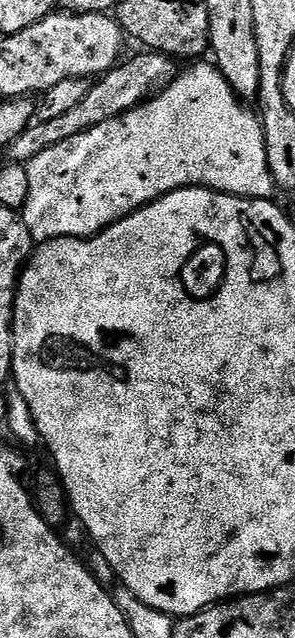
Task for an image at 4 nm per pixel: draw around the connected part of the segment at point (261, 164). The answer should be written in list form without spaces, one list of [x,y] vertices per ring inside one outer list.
[[[193,64],[190,70],[182,69],[178,73],[177,77],[174,78],[171,85],[165,87],[165,89],[159,91],[153,97],[146,100],[146,102],[139,103],[135,108],[131,108],[126,114],[120,114],[115,116],[115,120],[107,120],[103,124],[99,124],[95,128],[91,128],[87,132],[79,132],[79,136],[71,136],[67,140],[63,140],[59,144],[55,144],[51,148],[47,148],[45,152],[39,152],[39,156],[35,156],[30,160],[25,166],[25,171],[27,172],[27,200],[25,201],[25,206],[21,211],[19,211],[22,220],[27,224],[27,232],[33,237],[34,243],[40,244],[43,242],[49,242],[53,238],[91,238],[95,234],[101,233],[101,231],[106,230],[108,226],[113,225],[113,223],[118,222],[121,218],[126,218],[128,214],[133,214],[136,210],[142,210],[147,204],[151,204],[155,200],[159,200],[163,196],[167,196],[171,192],[176,190],[186,190],[192,186],[202,186],[204,190],[217,190],[220,194],[233,194],[237,198],[268,198],[272,199],[274,197],[273,190],[275,191],[275,183],[271,172],[269,171],[269,165],[267,164],[267,156],[265,155],[265,137],[263,136],[263,128],[261,127],[261,119],[256,113],[253,114],[248,110],[248,105],[243,104],[242,99],[237,97],[237,94],[231,88],[231,84],[227,84],[227,80],[222,74],[217,71],[216,65],[208,64],[209,66],[197,66],[201,64]]]

